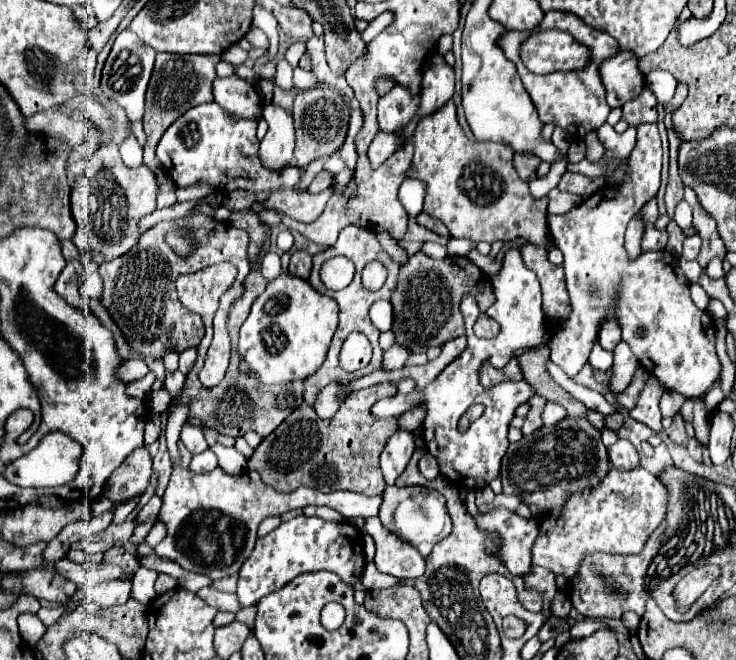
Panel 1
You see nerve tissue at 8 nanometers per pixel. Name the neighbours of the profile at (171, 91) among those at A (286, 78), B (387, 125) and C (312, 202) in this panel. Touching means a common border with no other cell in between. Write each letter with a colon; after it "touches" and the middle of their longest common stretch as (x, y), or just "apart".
A: apart
B: apart
C: touches (170, 125)

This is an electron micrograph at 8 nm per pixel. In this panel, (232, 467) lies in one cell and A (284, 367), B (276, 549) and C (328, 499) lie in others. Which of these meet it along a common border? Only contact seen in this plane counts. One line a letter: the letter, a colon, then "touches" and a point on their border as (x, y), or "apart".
A: apart
B: apart
C: touches (230, 474)

